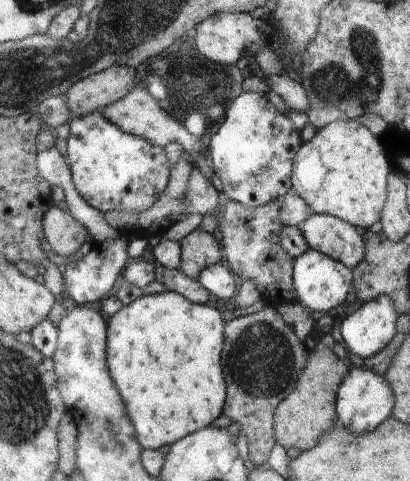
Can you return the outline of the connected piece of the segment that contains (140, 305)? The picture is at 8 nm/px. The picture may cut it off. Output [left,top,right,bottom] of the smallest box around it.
[109,290,225,449]

